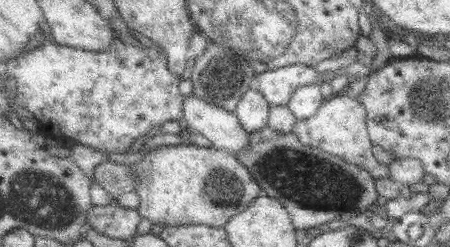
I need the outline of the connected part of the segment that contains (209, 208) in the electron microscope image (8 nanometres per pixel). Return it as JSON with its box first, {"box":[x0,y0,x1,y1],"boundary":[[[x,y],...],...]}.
{"box":[131,144,262,228],"boundary":[[[179,144],[179,145],[162,145],[157,146],[156,149],[150,149],[147,152],[144,153],[140,161],[137,161],[133,165],[131,165],[136,169],[136,184],[134,185],[134,188],[132,191],[135,192],[135,195],[137,195],[137,199],[139,199],[139,204],[136,207],[137,213],[140,215],[140,217],[145,217],[147,221],[150,221],[152,225],[154,225],[154,228],[160,228],[162,226],[178,226],[178,225],[208,225],[211,227],[220,227],[222,228],[225,223],[227,223],[227,220],[230,217],[233,217],[236,213],[239,213],[240,211],[243,211],[252,201],[254,197],[257,197],[259,195],[262,195],[260,191],[260,187],[253,181],[253,178],[251,177],[251,174],[241,165],[237,159],[235,159],[235,156],[233,153],[228,152],[227,150],[223,149],[213,149],[211,147],[192,147],[187,146],[186,144]]]}

